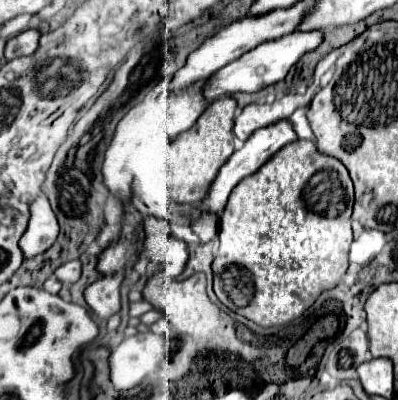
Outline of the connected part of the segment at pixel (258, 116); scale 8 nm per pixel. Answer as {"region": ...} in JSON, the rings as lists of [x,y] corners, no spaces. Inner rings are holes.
{"region":[[[308,89],[304,95],[284,95],[282,99],[276,99],[274,103],[264,103],[264,105],[252,103],[244,107],[242,113],[236,117],[234,135],[240,141],[246,141],[256,129],[288,119],[298,107],[308,105],[310,99],[312,99],[312,89]]]}

